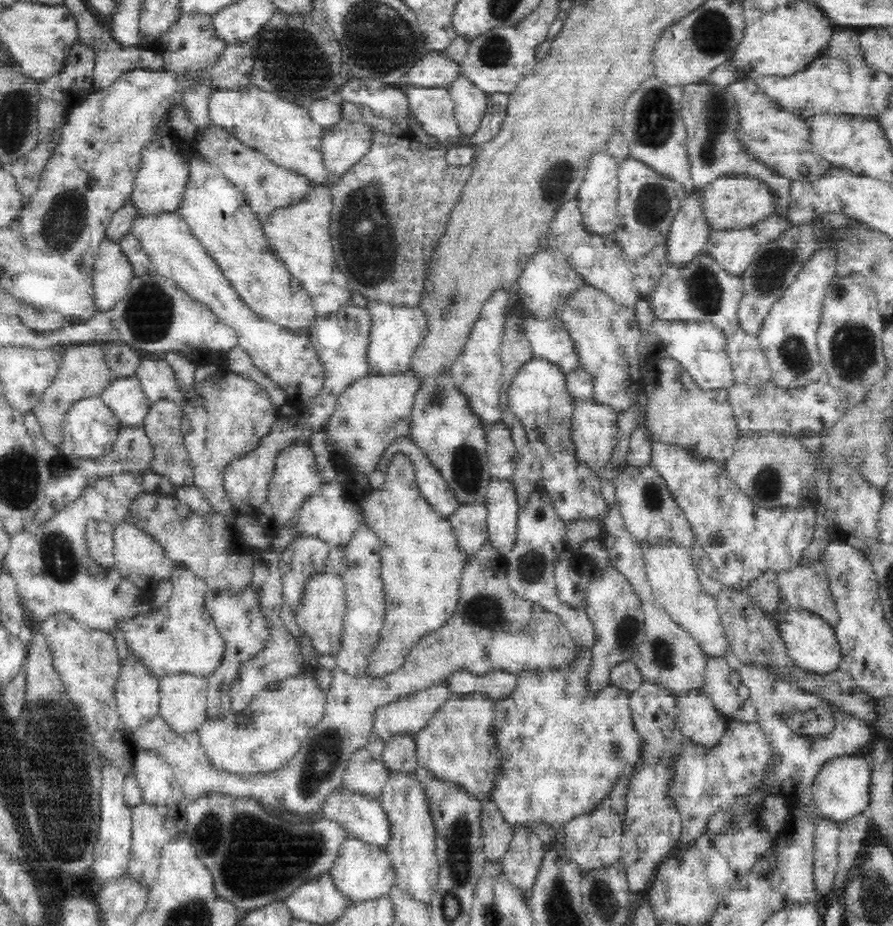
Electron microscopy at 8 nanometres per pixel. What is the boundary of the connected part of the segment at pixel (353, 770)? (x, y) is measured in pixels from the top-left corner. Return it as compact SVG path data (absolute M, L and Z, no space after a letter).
M366 748L352 753L341 776L341 783L347 788L375 798L382 793L389 780L382 762L374 759Z

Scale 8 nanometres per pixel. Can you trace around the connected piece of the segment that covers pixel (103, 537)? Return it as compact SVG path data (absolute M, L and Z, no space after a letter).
M90 522L86 531L87 547L90 556L106 567L113 566L113 538L112 524L101 522Z

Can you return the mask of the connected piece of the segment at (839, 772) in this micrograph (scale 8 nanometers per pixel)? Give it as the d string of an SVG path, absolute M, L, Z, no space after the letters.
M853 754L837 757L820 768L812 786L815 786L813 790L819 798L822 812L836 820L844 820L857 814L866 814L866 810L870 808L872 802L872 784L875 778L872 767L865 757Z

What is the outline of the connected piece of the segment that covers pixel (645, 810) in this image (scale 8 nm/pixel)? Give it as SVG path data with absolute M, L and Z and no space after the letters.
M641 682L628 692L627 707L632 721L632 731L638 741L638 760L629 774L629 784L624 796L621 816L620 857L628 883L634 893L644 889L655 871L667 858L670 849L681 840L684 826L684 810L680 808L680 795L675 792L679 784L677 763L684 756L686 739L675 724L676 702L674 696L657 690L653 684Z

